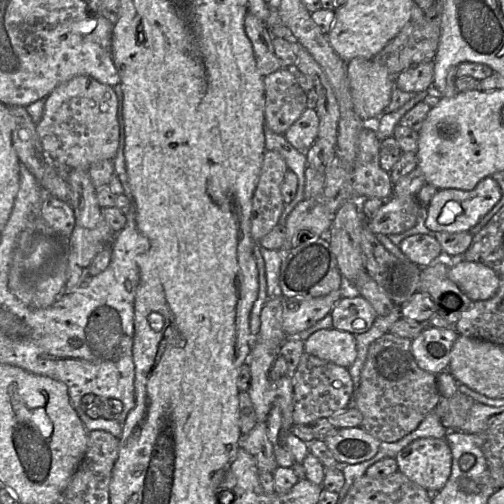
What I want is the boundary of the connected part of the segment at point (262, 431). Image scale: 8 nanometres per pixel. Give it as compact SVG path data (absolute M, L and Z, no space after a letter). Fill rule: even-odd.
M256 422L248 434L242 435L240 447L255 458L258 470L273 473L277 469L278 465L273 446L268 438L266 422Z

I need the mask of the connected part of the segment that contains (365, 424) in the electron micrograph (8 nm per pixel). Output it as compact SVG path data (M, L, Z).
M388 332L372 342L368 348L360 376L356 408L363 416L360 427L381 442L394 443L413 432L441 399L436 384L437 375L419 368L411 350L411 343L410 339Z

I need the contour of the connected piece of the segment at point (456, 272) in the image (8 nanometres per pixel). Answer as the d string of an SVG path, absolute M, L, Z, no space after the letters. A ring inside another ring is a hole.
M463 259L446 260L450 260L449 279L473 302L487 300L495 295L500 279L493 269L481 263Z

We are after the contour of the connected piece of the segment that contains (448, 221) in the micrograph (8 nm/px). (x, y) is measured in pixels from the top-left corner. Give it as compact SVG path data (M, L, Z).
M491 176L482 179L470 191L459 189L438 190L427 207L426 227L433 232L469 231L499 202L501 196L501 188Z

